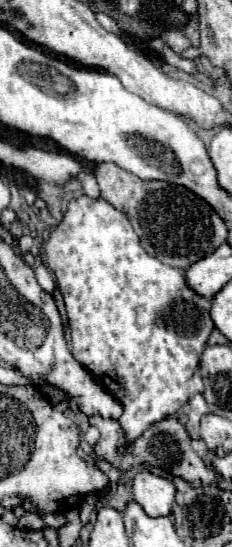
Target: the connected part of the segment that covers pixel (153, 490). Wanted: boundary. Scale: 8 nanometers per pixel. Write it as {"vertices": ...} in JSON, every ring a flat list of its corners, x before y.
{"vertices":[[142,470,134,478,134,500,148,512,148,516,166,516,174,504,174,484,168,478]]}

